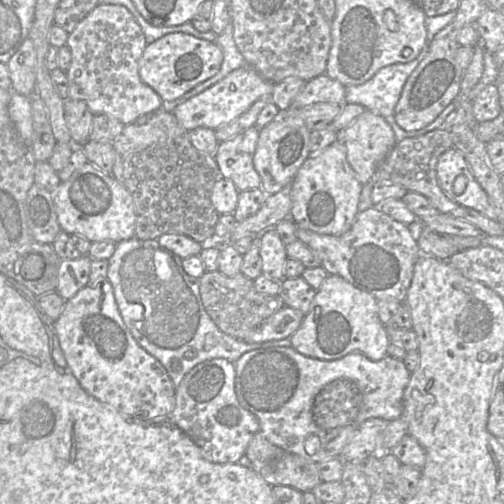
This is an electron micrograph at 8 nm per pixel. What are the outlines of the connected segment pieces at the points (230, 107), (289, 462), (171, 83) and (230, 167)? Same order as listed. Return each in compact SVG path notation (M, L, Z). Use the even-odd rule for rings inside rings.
M240 67L198 95L173 107L173 114L187 131L206 127L220 128L246 112L257 100L269 97L274 84L265 80L251 67Z
M261 432L253 436L241 462L245 462L271 486L289 486L305 493L322 482L317 463L271 444Z
M171 33L148 44L139 60L141 80L154 89L163 103L172 103L221 68L223 52L215 44L184 33Z
M251 127L219 143L214 155L222 178L231 180L240 192L261 188L261 178L253 165L259 131Z

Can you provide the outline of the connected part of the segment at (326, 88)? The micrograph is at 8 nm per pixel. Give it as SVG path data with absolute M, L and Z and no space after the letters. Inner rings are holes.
M323 74L306 82L293 98L289 109L299 109L317 103L345 104L346 86Z

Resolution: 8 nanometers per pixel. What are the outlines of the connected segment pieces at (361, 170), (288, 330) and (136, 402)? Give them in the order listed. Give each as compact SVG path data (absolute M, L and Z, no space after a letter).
M364 110L354 123L338 132L337 142L345 145L347 160L357 180L364 185L371 180L397 140L391 124L384 117Z
M285 306L241 340L263 343L290 338L301 325L304 315L297 309Z
M109 281L85 286L66 300L61 315L54 321L54 330L68 366L88 394L131 419L169 420L175 407L176 386L164 365L143 349L131 334L120 314Z

